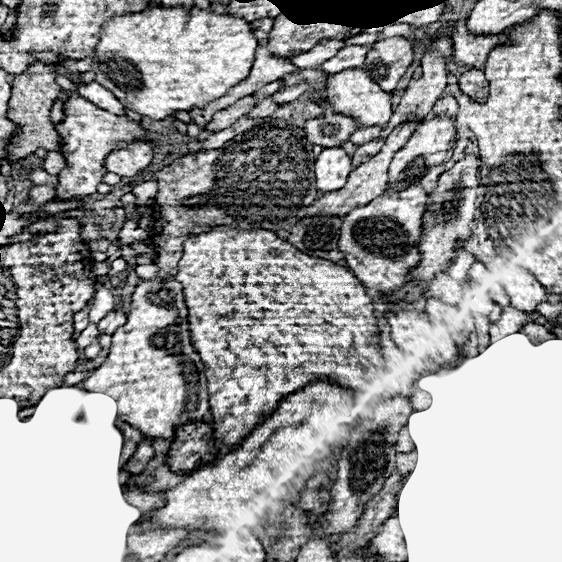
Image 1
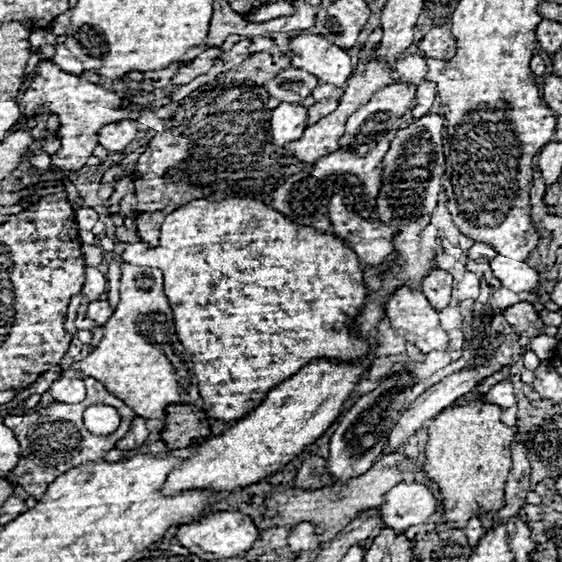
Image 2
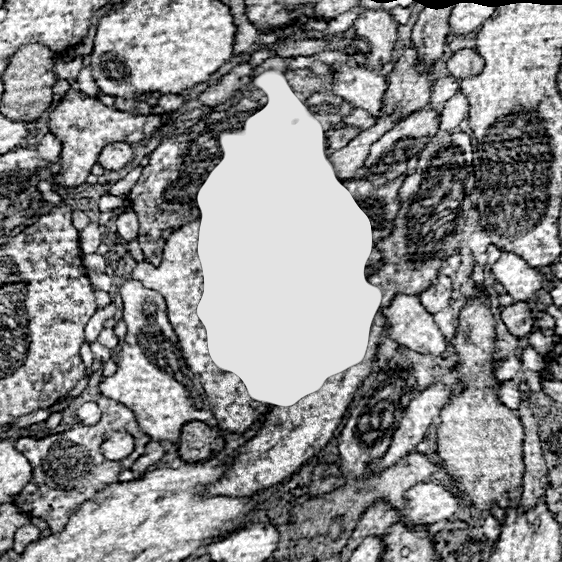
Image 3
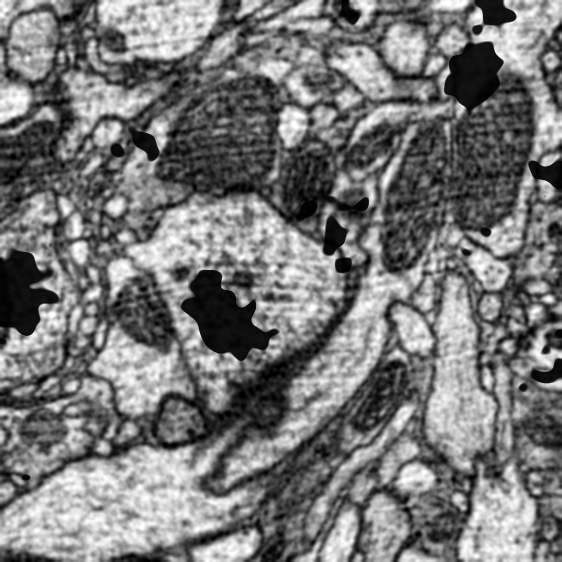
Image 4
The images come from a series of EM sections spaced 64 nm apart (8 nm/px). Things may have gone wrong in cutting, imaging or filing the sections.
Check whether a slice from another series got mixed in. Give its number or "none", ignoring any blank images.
none

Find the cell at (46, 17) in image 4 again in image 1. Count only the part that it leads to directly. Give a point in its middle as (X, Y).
(34, 92)

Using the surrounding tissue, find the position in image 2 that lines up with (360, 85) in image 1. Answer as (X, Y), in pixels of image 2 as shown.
(316, 44)

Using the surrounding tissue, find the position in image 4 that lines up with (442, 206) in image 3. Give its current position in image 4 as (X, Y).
(419, 200)

